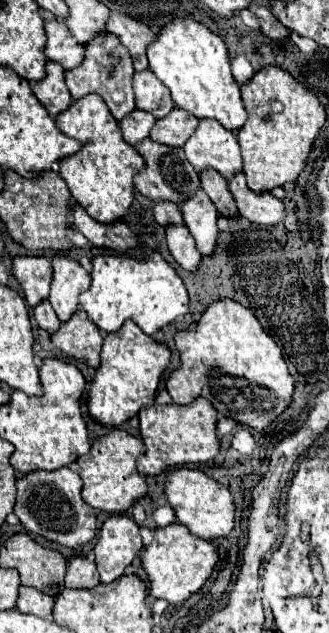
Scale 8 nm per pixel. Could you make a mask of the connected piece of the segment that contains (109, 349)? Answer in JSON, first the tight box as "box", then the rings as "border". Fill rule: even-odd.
{"box":[87,322,169,426],"border":[[[125,322],[125,326],[121,326],[121,330],[113,334],[105,334],[101,346],[101,364],[95,370],[87,394],[87,412],[105,426],[121,426],[131,416],[135,416],[143,406],[153,404],[159,378],[169,366],[169,360],[169,348],[147,336],[133,322]]]}

